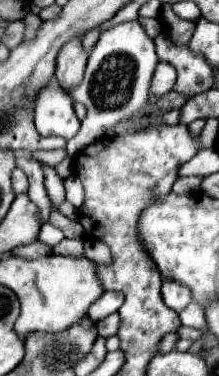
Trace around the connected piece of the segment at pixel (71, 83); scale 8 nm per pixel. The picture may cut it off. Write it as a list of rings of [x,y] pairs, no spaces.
[[[71,38],[57,54],[55,78],[59,86],[65,86],[65,90],[73,90],[83,78],[85,64],[87,64],[87,52],[83,50],[81,38]]]

